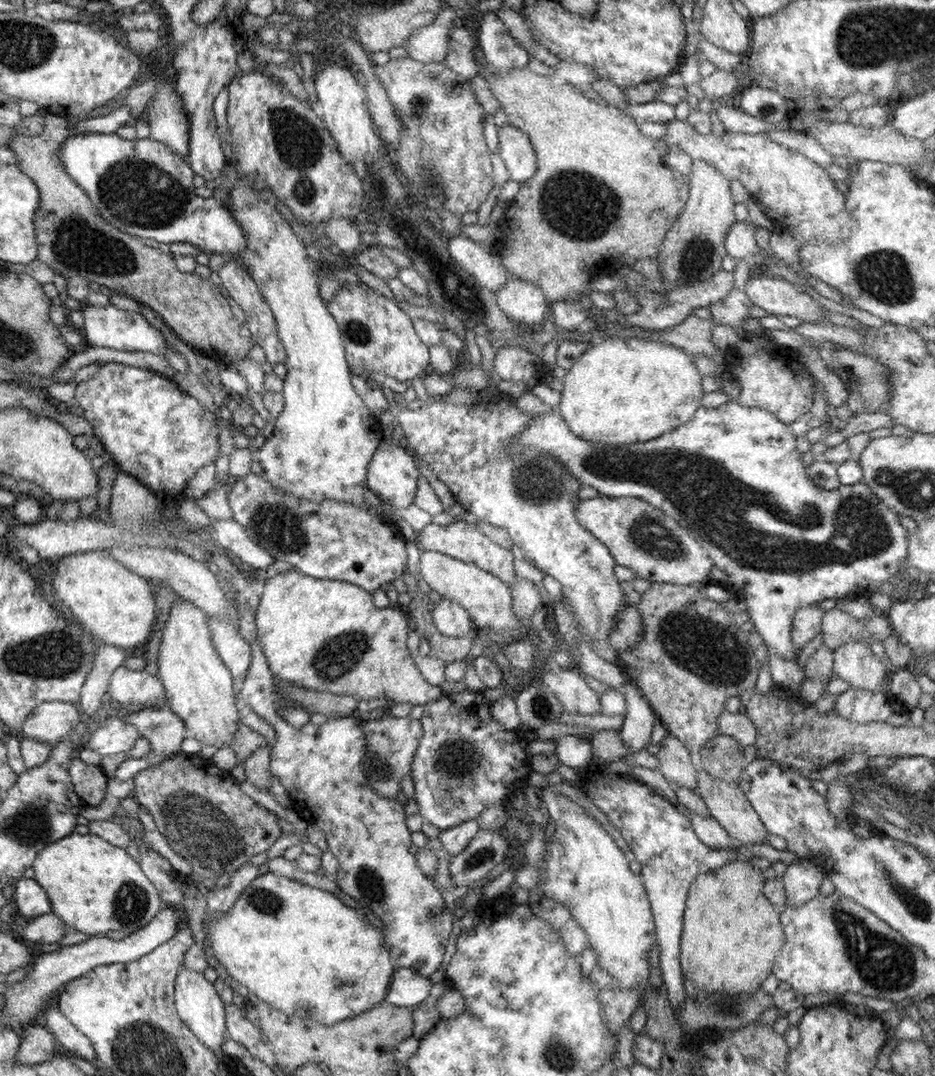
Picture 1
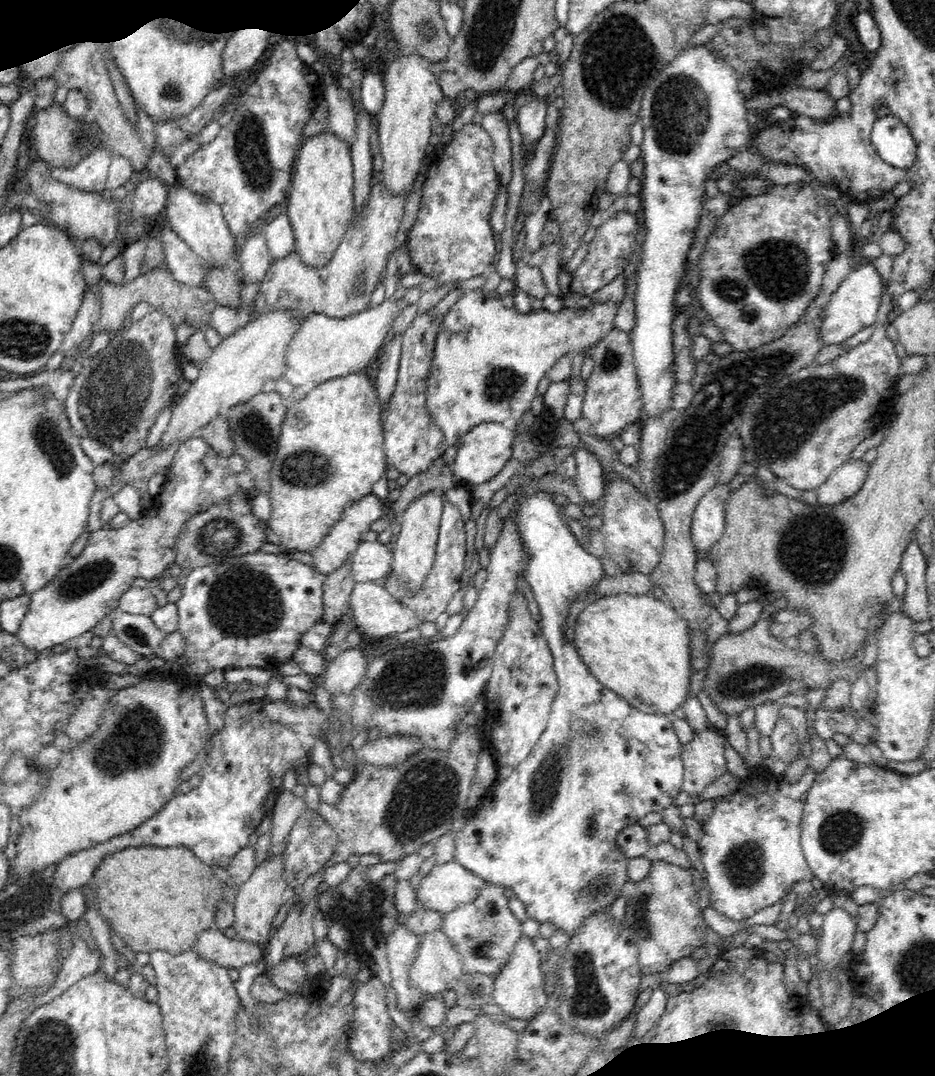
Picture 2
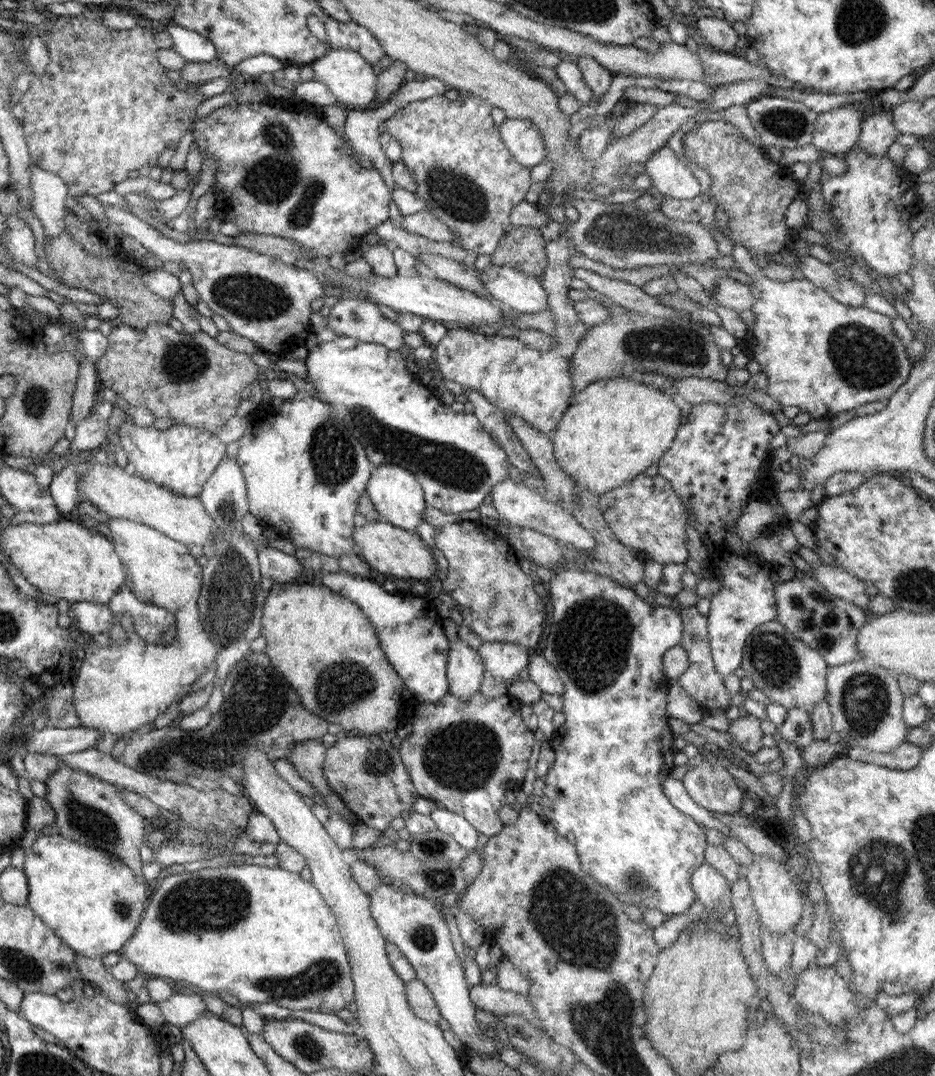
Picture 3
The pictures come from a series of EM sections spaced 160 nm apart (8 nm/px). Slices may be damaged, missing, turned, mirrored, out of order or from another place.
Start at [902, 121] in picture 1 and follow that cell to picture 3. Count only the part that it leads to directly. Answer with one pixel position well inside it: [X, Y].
[877, 133]

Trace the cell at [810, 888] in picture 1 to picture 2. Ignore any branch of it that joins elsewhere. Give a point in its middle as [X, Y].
[213, 946]

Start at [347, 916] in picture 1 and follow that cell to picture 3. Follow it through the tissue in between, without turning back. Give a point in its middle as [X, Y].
[251, 931]

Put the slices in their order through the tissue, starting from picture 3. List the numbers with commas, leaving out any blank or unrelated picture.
3, 2, 1

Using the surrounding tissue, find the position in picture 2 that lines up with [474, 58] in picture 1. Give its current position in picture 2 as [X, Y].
[917, 416]

